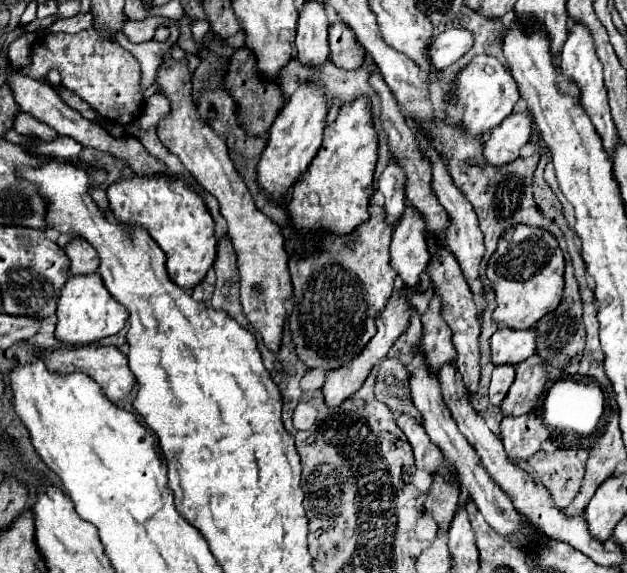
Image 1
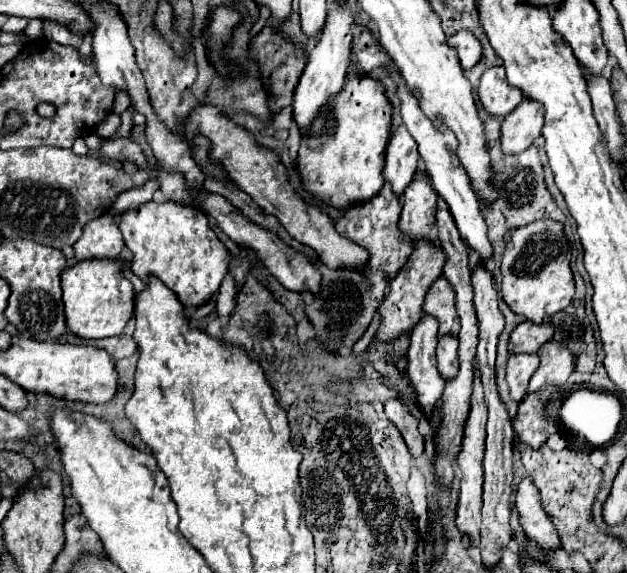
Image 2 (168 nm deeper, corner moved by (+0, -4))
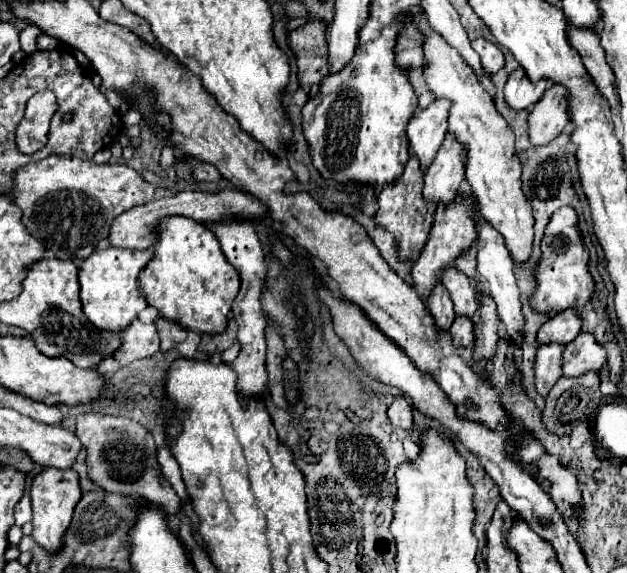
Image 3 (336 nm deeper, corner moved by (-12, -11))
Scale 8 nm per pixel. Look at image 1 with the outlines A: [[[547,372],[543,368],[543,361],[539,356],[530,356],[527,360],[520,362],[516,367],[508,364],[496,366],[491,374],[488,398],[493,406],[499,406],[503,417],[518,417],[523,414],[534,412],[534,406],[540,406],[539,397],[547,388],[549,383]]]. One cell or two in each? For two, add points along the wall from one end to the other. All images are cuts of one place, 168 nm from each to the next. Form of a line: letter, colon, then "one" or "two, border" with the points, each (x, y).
A: two, border (516, 367), (513, 381), (499, 405)

